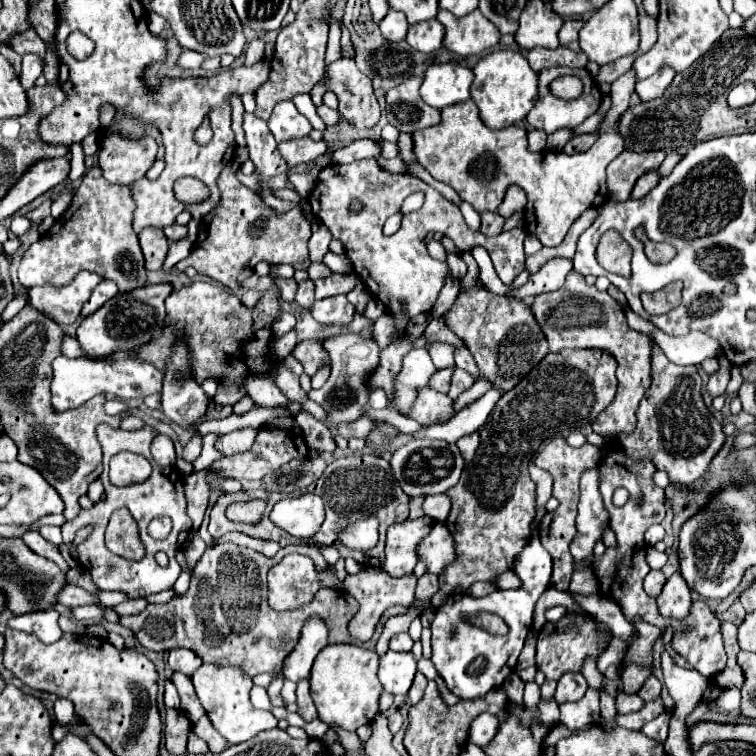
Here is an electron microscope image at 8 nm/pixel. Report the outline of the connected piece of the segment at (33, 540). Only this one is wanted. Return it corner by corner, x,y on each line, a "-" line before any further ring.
26,531
26,533
22,535
22,539
24,539
24,543
26,543
34,553
38,553
38,555
42,555
42,557
46,557
46,559
56,561
64,571
68,571
62,555
60,555
60,551
58,551
58,547
52,545
50,541
46,541
38,531

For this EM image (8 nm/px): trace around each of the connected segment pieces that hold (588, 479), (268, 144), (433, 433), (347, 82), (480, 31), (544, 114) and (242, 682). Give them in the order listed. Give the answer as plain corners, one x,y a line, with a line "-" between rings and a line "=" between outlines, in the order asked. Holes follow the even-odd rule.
590,469
580,479
580,503
576,517
578,533
570,545
570,553
576,563
578,561
586,563
588,557
592,557
594,545
602,539
606,527
608,527
608,511
598,491
598,471
=
244,115
244,131
246,131
250,159
256,167
254,173
258,173
264,179
270,179
278,173
288,171
288,165
280,157
276,141
268,131
266,121
258,119
256,115
=
492,389
484,397
480,397
478,403
472,403
462,413
454,415
454,419
450,419
448,423
426,427
422,433
416,433
414,437
416,439
422,439
422,437
428,437
428,439
444,439
448,443
456,443
458,437
462,437
462,435
466,437
466,435
474,433
486,421
488,413
492,411
492,407
500,399
500,395
502,393
498,389
=
340,57
338,61
330,63
326,69
328,79
320,81
316,87
310,92
311,99
315,105
322,104
323,94
328,91
334,91
338,95
340,101
340,115
356,129
366,129
366,127
374,127
380,119
380,105
376,101
376,95
372,91
372,79
368,75
364,75
362,71
358,71
358,67
354,65
354,59
350,57
=
478,9
466,17
454,17
448,11
440,11
436,19
444,25
444,47
456,55
470,57
480,55
484,49
494,47
500,41
500,31
=
568,67
542,69
542,71
538,73
538,101
536,101
534,107
530,109
526,121
528,121
532,127
542,129
542,131
546,131
546,133
550,135
550,133
554,133
554,131
558,131
558,129
562,129
562,127
578,127
586,117
590,117
592,113
596,113
596,109
600,107
600,101
602,101
602,93
600,93
598,85
594,83
592,75
590,75
586,69
568,69
-
562,75
576,75
576,77
582,79
582,83
584,83
584,93
582,93
578,99
574,99
574,101
564,101
564,99
558,99
558,97
554,97
554,95
550,93
550,89
548,89
550,81
556,79
556,77
562,77
=
204,663
192,677
194,689
202,701
202,707
206,709
208,719
212,721
214,729
226,737
230,743
244,743
258,735
260,731
274,729
278,725
278,719
270,711
256,709
250,701
250,689
253,687
252,678
247,676
242,669
236,666
220,667
210,663
-
212,691
212,699
210,699

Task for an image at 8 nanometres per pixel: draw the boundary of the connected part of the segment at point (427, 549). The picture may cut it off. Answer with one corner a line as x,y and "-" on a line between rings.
435,522
430,533
422,539
420,545
418,545
418,557
426,559
426,573
432,573
437,577
442,573
445,565
456,559
454,539
452,539
452,535
444,522

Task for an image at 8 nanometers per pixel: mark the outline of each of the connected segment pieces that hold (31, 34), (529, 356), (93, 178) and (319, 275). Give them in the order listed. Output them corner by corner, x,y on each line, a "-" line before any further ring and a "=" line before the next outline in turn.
28,29
28,31
20,33
20,35
16,35
12,39
12,49
20,57
24,57
26,53
32,53
32,55
38,55
42,59
42,63
46,59
46,45
44,45
44,41
38,37
38,33
34,29
=
482,285
460,293
452,309
444,315
448,327
464,341
474,355
480,375
488,377
502,391
512,389
520,379
548,355
548,343
532,311
520,299
492,295
=
100,167
88,169
66,213
60,215
50,231
32,243
30,249
22,255
18,269
20,283
26,289
42,285
64,287
86,269
116,281
120,291
142,287
146,283
146,269
138,237
132,229
132,217
136,211
134,207
136,205
130,187
104,181
=
312,263
308,270
308,275
311,280
324,279
324,277
330,277
332,271
324,265
324,263

